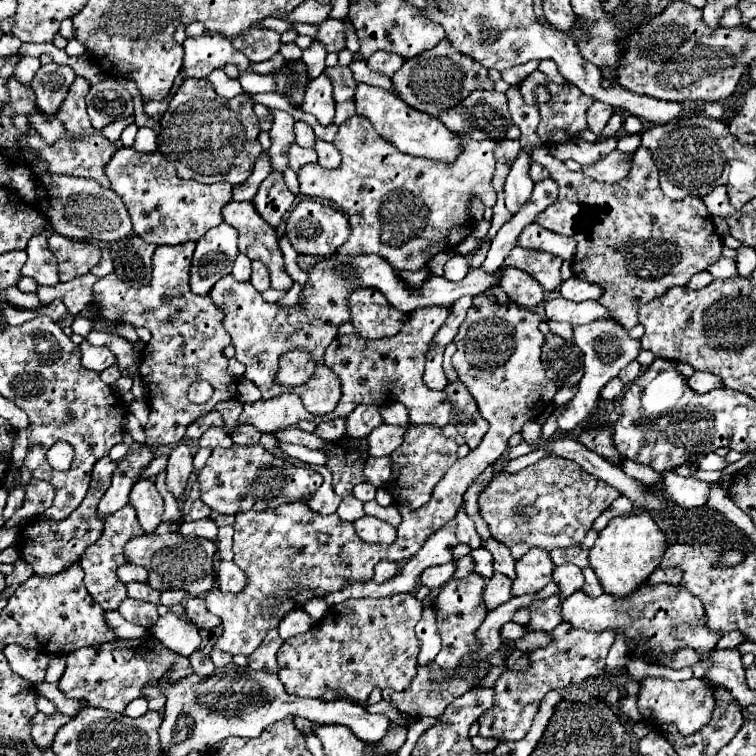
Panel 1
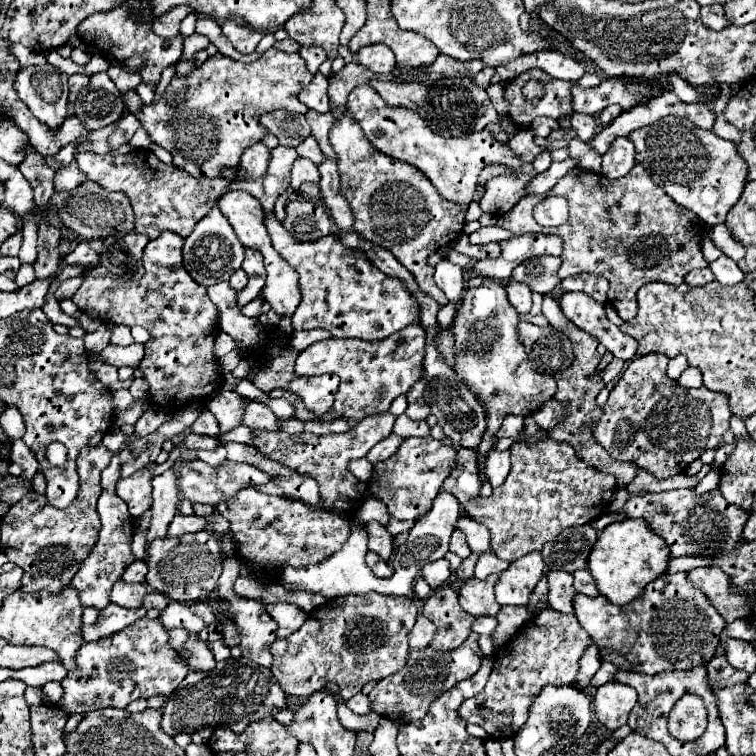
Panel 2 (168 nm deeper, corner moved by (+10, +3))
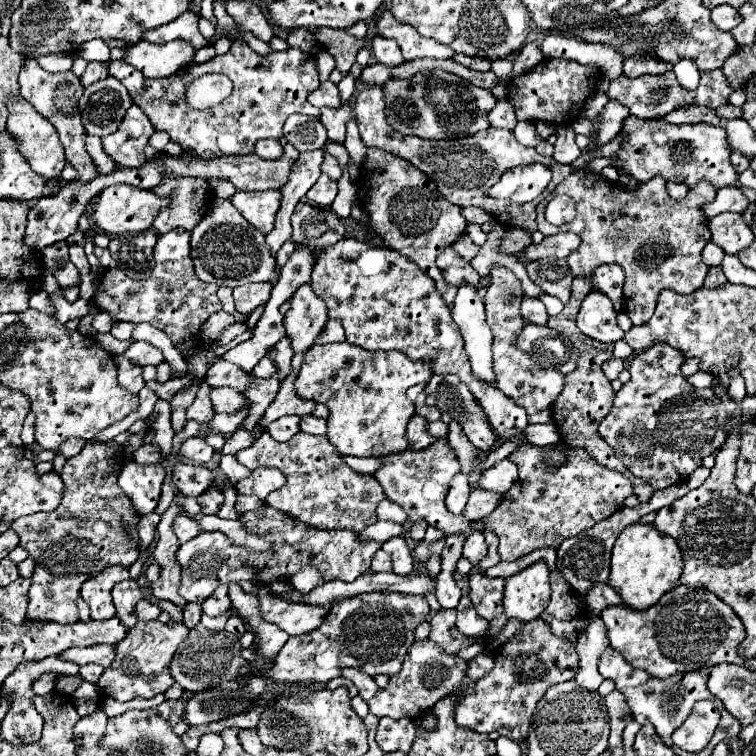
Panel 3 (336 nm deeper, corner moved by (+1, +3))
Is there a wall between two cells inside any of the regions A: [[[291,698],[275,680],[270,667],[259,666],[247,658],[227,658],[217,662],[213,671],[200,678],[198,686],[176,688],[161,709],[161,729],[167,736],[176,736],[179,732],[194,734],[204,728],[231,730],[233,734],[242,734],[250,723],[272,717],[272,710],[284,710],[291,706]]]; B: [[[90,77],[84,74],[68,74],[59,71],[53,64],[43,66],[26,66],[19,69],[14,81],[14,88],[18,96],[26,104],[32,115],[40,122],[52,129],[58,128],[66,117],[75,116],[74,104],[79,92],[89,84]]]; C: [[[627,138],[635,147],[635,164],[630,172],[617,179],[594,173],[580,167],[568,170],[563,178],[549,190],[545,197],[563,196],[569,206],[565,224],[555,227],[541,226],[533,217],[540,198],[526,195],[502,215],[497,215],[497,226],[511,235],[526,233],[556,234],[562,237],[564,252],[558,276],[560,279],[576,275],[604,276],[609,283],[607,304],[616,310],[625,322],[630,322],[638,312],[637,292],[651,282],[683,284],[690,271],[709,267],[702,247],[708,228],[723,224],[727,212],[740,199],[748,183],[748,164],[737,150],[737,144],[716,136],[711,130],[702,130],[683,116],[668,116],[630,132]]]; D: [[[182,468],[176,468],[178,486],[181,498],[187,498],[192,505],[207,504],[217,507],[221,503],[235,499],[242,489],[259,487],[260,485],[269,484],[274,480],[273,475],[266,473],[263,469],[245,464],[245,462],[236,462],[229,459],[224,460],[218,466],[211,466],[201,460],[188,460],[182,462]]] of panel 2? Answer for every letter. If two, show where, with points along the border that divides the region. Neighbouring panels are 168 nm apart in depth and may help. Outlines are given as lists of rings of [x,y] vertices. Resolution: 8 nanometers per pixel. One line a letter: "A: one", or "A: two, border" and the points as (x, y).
A: one
B: two, border (68, 77), (67, 97), (67, 116)
C: two, border (637, 163), (639, 162), (643, 166), (650, 178), (676, 203), (687, 207), (708, 227)
D: one

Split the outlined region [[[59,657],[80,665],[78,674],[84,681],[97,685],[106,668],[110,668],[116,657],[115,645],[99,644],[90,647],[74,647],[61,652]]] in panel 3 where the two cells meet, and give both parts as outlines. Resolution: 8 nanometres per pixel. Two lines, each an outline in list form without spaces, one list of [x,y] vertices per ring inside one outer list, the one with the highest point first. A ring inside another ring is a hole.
[[[99,644],[90,647],[74,647],[61,652],[59,657],[70,660],[74,664],[99,665],[99,667],[110,668],[116,657],[115,645]]]
[[[83,665],[83,667],[80,667],[78,674],[80,674],[84,681],[97,685],[105,669],[106,668],[99,667],[99,665]]]

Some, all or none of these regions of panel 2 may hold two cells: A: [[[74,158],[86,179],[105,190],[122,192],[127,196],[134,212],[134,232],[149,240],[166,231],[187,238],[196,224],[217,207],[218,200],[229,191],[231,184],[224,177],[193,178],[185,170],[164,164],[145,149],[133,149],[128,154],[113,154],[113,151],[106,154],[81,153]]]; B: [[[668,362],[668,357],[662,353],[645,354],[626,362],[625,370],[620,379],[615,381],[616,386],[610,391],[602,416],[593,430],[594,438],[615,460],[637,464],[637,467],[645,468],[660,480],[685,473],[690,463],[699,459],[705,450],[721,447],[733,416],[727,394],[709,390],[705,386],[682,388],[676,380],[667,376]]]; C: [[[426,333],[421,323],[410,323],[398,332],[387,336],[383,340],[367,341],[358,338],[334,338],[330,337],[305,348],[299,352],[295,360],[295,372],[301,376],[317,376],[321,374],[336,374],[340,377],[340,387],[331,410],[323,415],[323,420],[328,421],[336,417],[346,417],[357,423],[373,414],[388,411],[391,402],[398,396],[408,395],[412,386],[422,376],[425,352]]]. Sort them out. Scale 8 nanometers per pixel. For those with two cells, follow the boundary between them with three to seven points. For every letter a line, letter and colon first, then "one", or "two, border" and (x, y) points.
A: one
B: one
C: one

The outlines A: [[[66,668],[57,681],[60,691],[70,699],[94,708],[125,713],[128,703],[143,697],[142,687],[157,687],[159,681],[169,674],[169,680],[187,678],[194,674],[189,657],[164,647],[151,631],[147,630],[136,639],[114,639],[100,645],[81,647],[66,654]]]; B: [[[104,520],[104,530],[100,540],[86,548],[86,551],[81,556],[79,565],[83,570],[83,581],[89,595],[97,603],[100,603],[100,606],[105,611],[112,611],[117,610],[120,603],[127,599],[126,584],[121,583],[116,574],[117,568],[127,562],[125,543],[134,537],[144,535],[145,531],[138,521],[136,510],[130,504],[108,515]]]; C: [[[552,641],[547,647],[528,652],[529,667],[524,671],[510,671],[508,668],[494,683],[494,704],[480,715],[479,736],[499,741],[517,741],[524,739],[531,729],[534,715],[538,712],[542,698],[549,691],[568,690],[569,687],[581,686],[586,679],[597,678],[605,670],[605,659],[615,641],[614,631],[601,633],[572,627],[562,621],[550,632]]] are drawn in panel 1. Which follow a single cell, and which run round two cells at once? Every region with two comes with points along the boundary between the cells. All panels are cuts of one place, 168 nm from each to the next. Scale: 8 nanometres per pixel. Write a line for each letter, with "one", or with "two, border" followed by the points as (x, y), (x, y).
A: one
B: one
C: one

